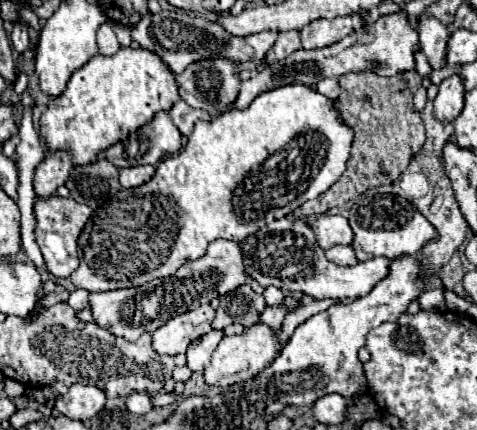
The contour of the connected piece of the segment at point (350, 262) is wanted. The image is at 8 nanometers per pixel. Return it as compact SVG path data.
M336 246L336 248L328 248L326 250L326 258L338 266L354 266L358 262L358 258L354 256L352 246Z

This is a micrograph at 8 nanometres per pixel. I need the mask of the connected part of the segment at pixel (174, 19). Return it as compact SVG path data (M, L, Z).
M162 10L158 14L146 14L138 24L132 26L132 38L142 46L148 48L150 52L156 52L168 68L172 68L174 74L180 74L188 64L212 56L224 56L232 58L238 62L260 62L268 50L274 46L278 32L276 30L266 30L250 36L228 36L228 32L220 32L216 28L216 22L210 22L208 18L202 18L198 14L182 12L182 10Z

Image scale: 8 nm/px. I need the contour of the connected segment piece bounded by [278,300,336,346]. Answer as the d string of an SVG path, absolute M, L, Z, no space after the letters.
M314 300L314 302L306 304L306 306L300 306L300 308L296 308L294 312L286 314L284 320L282 320L282 326L280 326L280 330L278 330L278 340L280 340L280 344L284 346L284 344L290 340L292 332L294 332L304 320L308 320L310 316L314 316L314 314L318 314L318 312L322 312L322 310L326 310L326 308L330 308L334 302L336 302L336 300L320 300L320 302Z

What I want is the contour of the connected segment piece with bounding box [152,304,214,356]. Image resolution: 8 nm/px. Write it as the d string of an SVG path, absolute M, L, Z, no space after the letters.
M202 304L190 312L184 312L168 320L156 332L152 332L152 348L160 354L170 354L170 356L186 352L190 342L212 330L210 328L212 318L214 310L210 304Z

